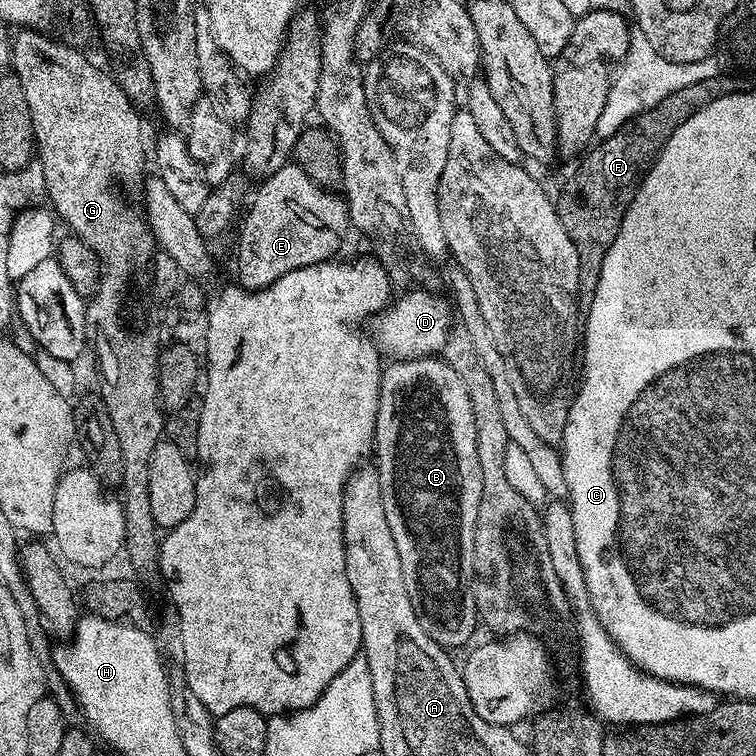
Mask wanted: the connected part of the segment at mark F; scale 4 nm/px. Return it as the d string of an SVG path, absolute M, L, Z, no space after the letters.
M713 74L690 86L682 86L682 90L674 90L674 94L659 100L650 110L627 120L614 134L603 137L599 141L600 145L597 143L583 153L584 161L573 170L572 177L565 182L560 192L560 200L558 196L555 201L562 226L566 226L566 234L570 234L574 250L578 250L578 304L581 309L586 310L590 302L594 302L594 290L598 290L598 278L602 274L602 262L606 262L606 250L614 246L622 218L645 174L652 169L653 162L666 146L670 134L674 134L674 130L678 130L686 118L698 114L702 106L714 102L714 98L738 91L741 88L736 78L728 80L720 74Z

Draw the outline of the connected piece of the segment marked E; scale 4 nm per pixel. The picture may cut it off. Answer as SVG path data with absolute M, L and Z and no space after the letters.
M295 163L285 164L261 184L264 185L257 190L256 197L244 216L240 241L236 244L236 272L240 275L238 284L249 290L270 286L278 282L278 278L294 270L302 270L302 266L314 266L333 259L339 253L336 251L344 240L344 231L349 231L350 228L345 197L315 184Z

